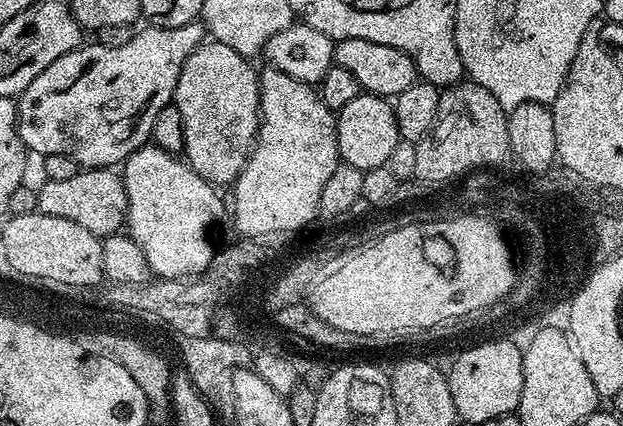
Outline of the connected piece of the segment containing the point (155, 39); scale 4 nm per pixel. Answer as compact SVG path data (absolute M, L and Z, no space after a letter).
M200 22L177 28L144 26L141 32L133 31L122 44L88 42L70 54L62 54L58 62L50 62L50 66L46 66L46 70L42 70L42 74L38 74L38 78L20 93L16 105L17 134L27 151L37 152L40 158L52 154L66 155L81 169L123 165L130 154L151 141L154 118L173 103L180 67L205 40L206 29Z

